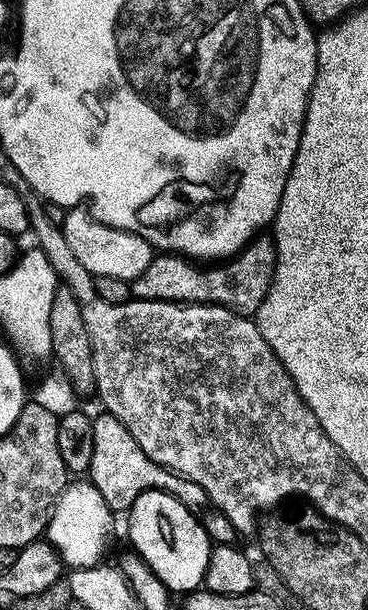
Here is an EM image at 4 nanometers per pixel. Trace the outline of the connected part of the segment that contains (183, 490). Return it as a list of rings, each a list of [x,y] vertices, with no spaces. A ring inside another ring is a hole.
[[[105,412],[99,413],[99,415],[93,419],[95,455],[92,458],[88,478],[100,492],[100,496],[104,496],[104,500],[110,505],[111,510],[128,512],[134,507],[141,494],[146,494],[150,490],[165,490],[176,500],[180,500],[180,504],[184,504],[184,508],[188,508],[188,512],[192,512],[192,516],[196,516],[196,520],[206,530],[206,535],[210,538],[211,543],[232,546],[239,541],[240,535],[232,528],[232,524],[226,519],[224,512],[220,512],[220,508],[216,508],[216,504],[212,504],[212,496],[208,496],[208,492],[204,492],[204,488],[200,488],[200,484],[192,484],[192,480],[182,478],[179,474],[174,474],[170,470],[165,470],[160,464],[156,464],[144,452],[144,448],[140,448],[140,444],[136,444],[136,440],[130,435],[128,428],[124,428],[124,424],[120,424],[120,420],[116,420],[111,414]]]

